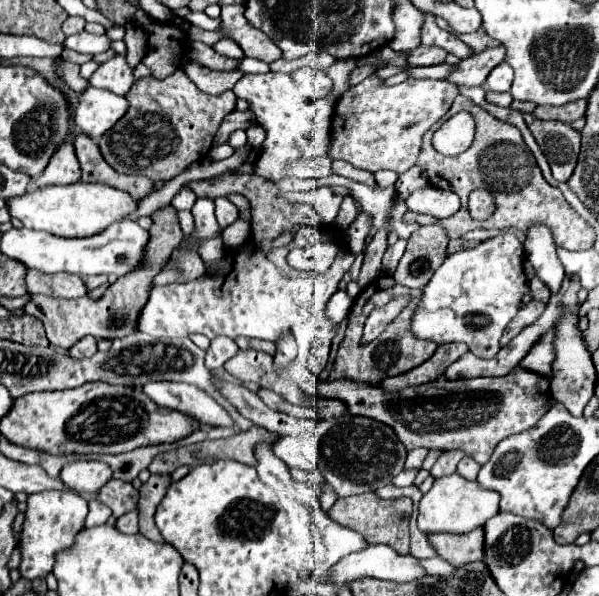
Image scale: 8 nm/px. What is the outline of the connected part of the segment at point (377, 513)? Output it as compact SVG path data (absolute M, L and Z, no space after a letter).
M365 492L361 496L347 496L347 498L339 498L331 510L327 512L337 524L351 528L355 532L359 532L367 544L387 544L393 550L397 550L401 556L409 553L410 535L409 535L409 519L412 513L413 503L409 498L399 498L394 500L383 500L377 498L373 492Z

